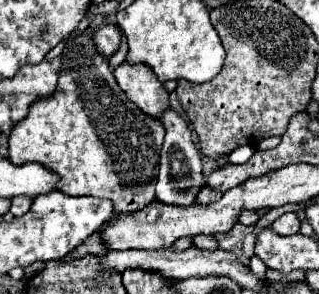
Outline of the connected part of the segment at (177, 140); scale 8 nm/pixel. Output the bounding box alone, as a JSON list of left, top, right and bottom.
[156,107,204,205]

